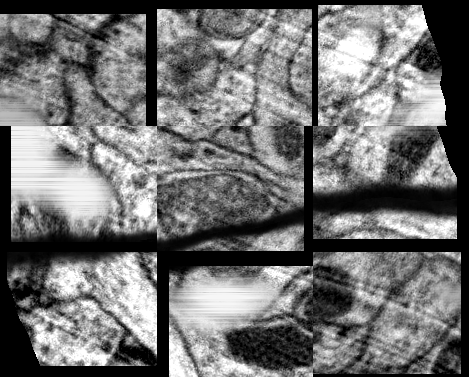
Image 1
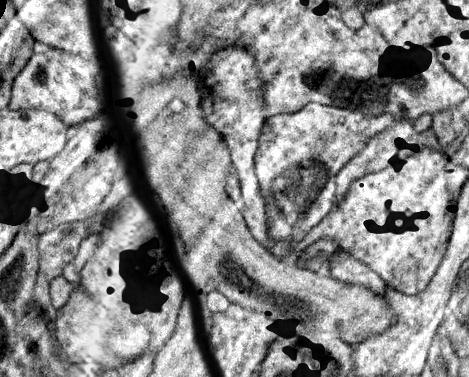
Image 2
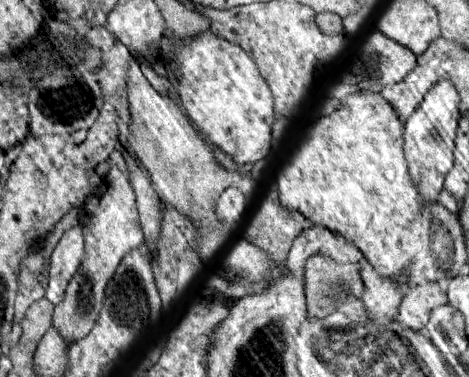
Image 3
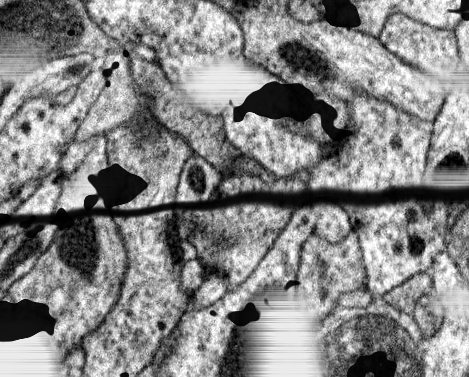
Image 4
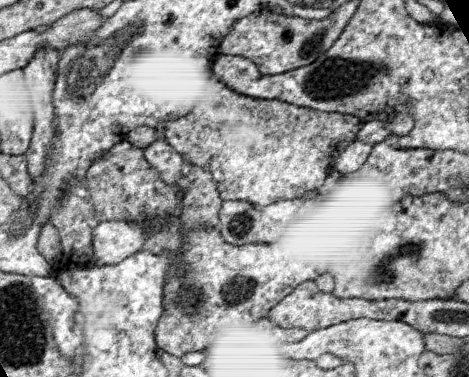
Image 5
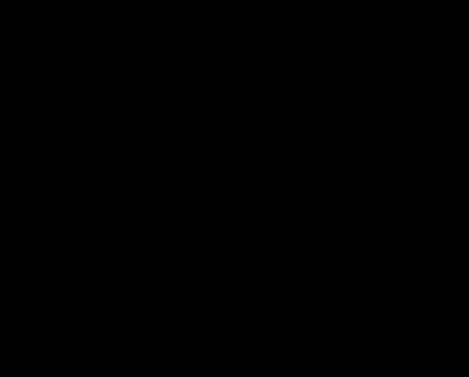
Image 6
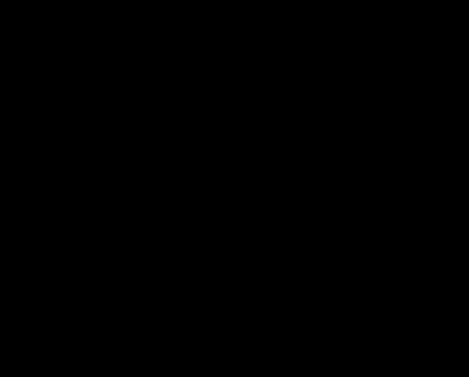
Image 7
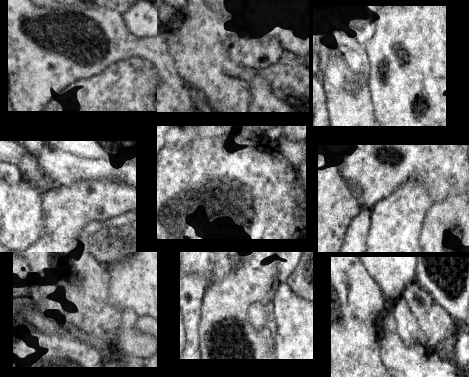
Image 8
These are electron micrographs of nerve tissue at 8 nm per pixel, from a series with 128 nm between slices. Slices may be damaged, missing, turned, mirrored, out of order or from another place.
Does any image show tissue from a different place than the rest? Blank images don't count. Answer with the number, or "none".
none

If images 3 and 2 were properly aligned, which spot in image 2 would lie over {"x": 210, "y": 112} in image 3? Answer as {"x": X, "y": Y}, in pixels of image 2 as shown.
{"x": 214, "y": 101}

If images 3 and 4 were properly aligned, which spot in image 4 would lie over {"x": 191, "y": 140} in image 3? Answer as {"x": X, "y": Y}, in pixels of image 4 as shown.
{"x": 160, "y": 112}

